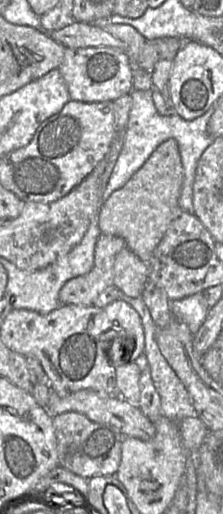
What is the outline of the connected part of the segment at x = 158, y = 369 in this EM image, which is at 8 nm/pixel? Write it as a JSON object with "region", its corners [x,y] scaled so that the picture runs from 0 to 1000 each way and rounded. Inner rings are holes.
{"region":[[[538,572],[538,584],[570,588],[628,615],[646,640],[646,691],[664,700],[677,735],[722,780],[726,807],[780,821],[879,804],[848,767],[771,714],[722,689],[700,663],[700,636],[668,601],[632,580],[583,580]]]}

